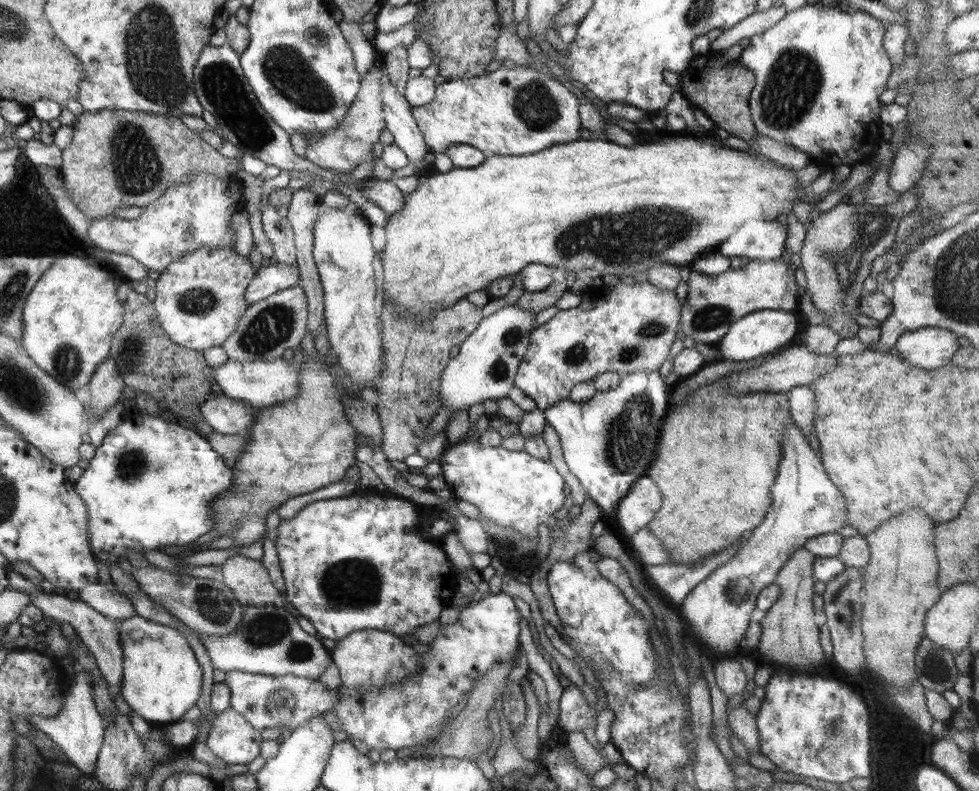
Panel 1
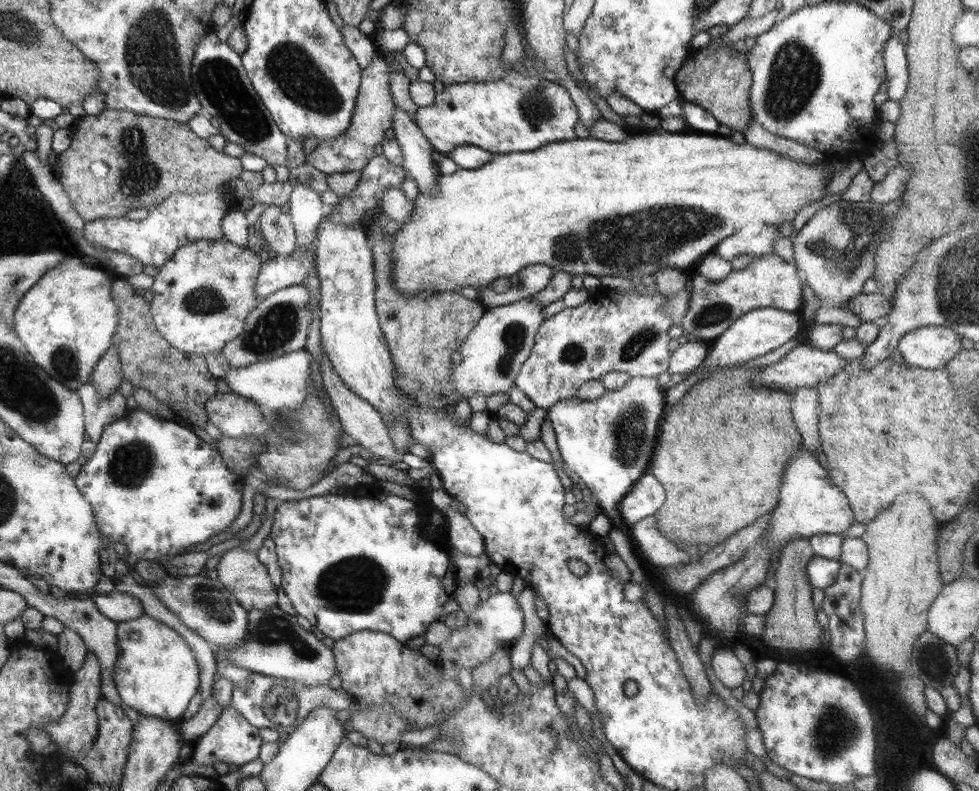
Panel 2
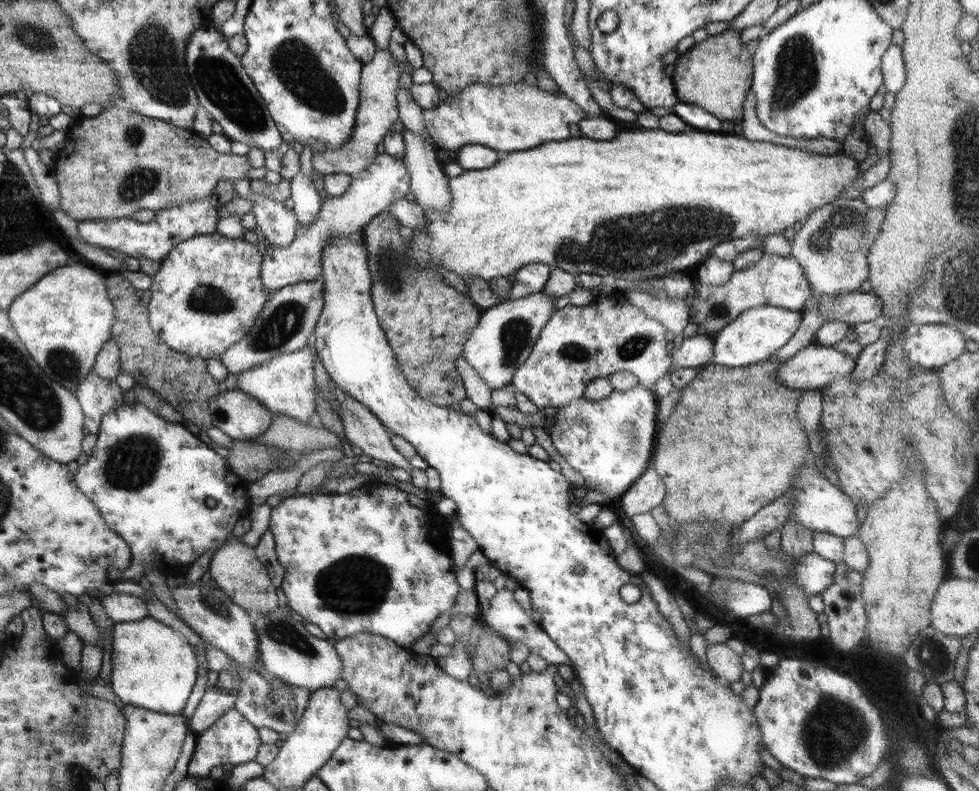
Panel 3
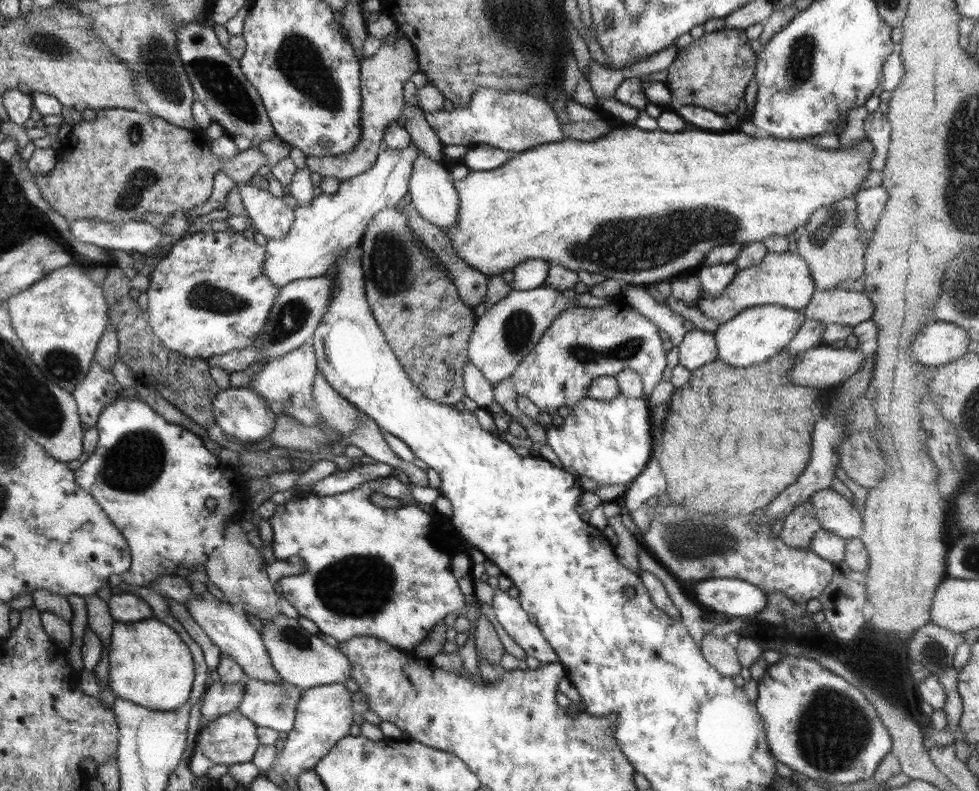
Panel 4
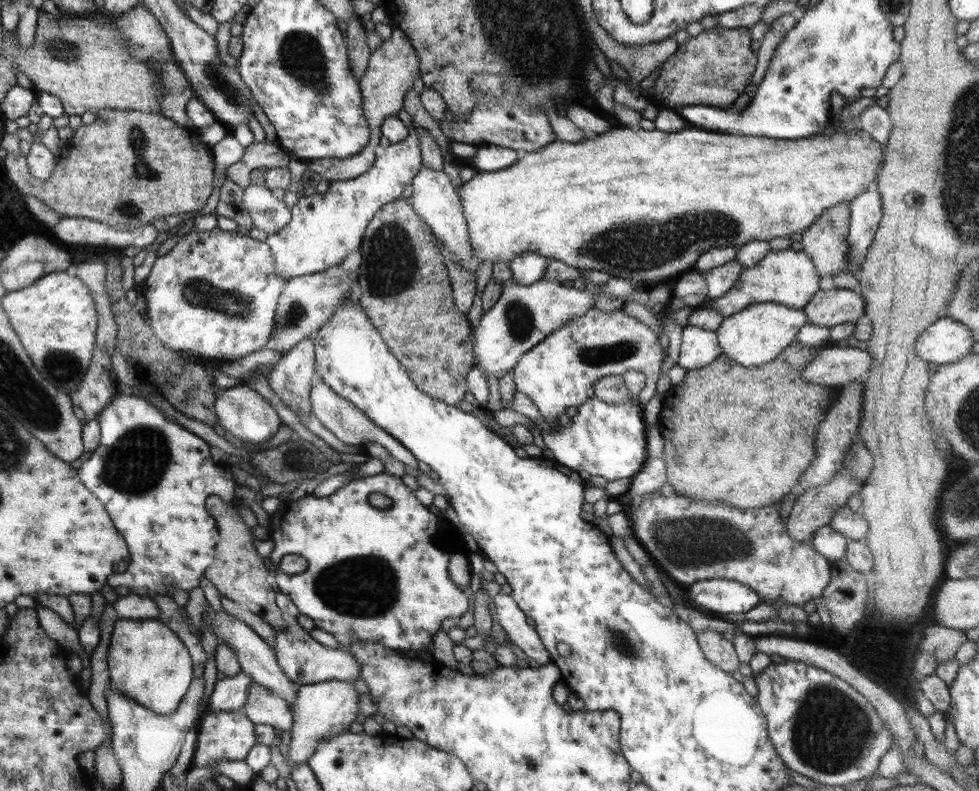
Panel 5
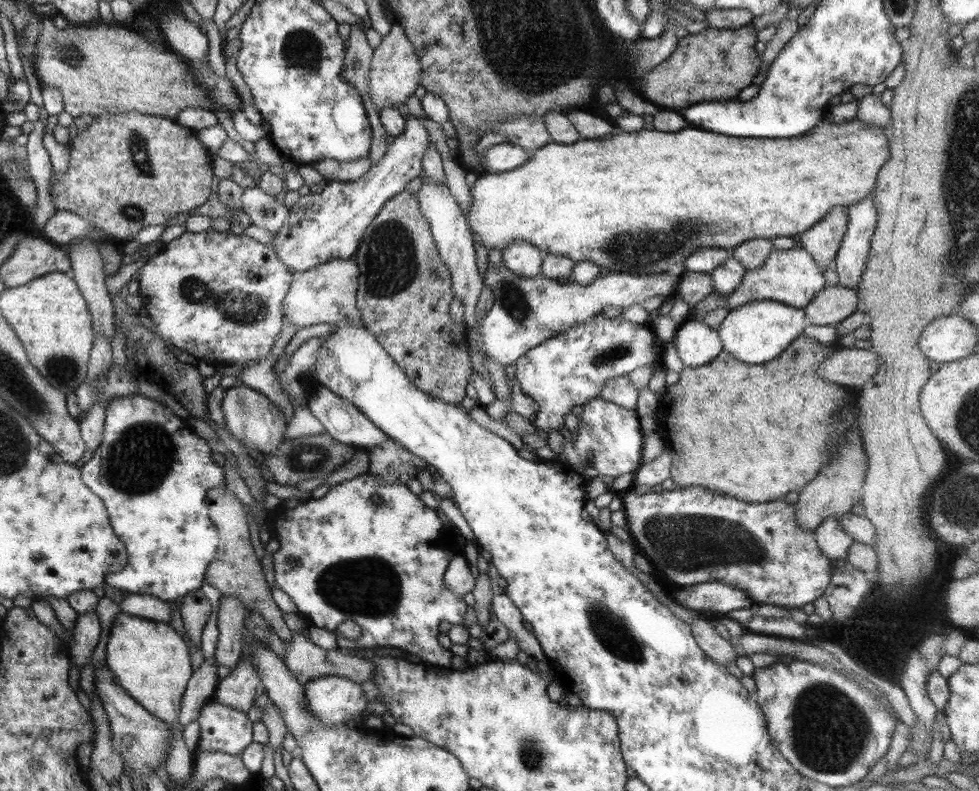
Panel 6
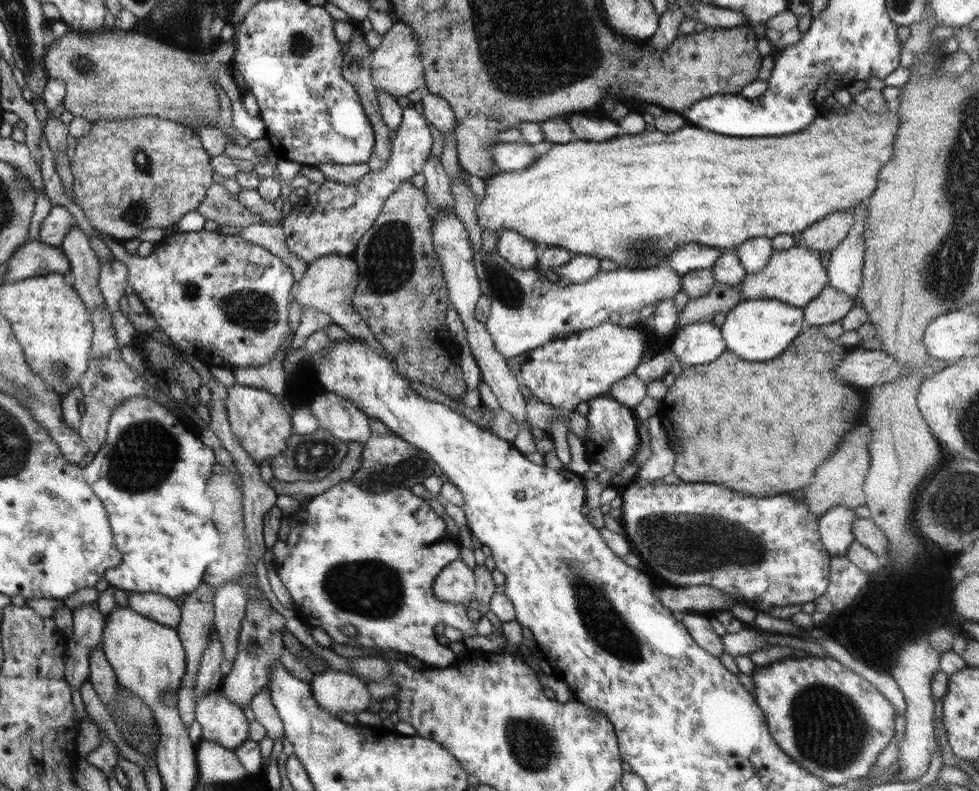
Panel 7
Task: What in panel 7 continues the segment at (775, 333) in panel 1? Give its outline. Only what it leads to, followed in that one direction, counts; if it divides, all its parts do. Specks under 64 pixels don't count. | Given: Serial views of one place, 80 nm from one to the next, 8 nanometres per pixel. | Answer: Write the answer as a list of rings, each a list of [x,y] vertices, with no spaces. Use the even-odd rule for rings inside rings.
[[[748,299],[740,301],[727,313],[720,331],[727,351],[746,361],[766,362],[780,357],[806,326],[803,308],[790,306],[781,300]]]

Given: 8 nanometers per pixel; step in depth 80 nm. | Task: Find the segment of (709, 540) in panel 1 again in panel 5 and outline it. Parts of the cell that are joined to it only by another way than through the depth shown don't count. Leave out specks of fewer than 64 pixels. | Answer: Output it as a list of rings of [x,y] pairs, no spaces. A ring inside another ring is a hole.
[[[793,343],[774,361],[748,368],[722,353],[708,366],[687,371],[682,382],[672,386],[662,399],[657,420],[658,430],[665,440],[661,459],[666,464],[667,483],[679,495],[695,501],[722,500],[743,509],[777,504],[786,494],[799,488],[802,475],[816,457],[818,424],[838,396],[838,389],[812,384],[802,378],[805,368],[816,359],[818,350],[820,348]]]

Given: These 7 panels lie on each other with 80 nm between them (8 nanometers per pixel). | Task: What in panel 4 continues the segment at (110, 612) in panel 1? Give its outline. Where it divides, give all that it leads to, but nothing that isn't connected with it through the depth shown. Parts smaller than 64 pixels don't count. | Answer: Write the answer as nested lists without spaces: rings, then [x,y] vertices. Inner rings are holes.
[[[114,591],[107,604],[111,615],[116,621],[129,623],[153,618],[152,608],[138,594],[134,596],[130,593],[118,594]]]

